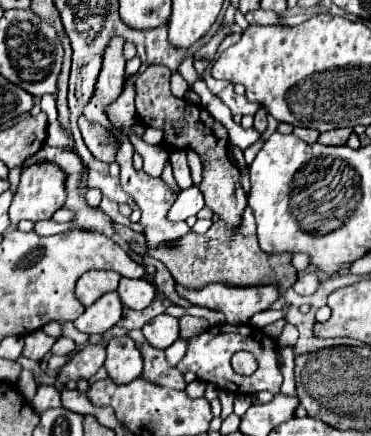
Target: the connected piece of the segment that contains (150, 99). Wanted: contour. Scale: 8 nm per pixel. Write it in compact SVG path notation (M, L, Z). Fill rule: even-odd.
M152 64L148 66L146 72L136 76L134 82L136 112L146 126L164 130L164 144L168 148L184 148L184 150L192 148L200 154L204 166L204 180L200 184L200 190L204 194L206 206L222 220L226 220L228 226L234 226L247 206L247 195L240 186L240 170L228 158L230 144L226 138L226 130L222 124L216 124L212 114L202 106L194 106L188 100L174 98L170 92L170 74L172 72L166 66Z

